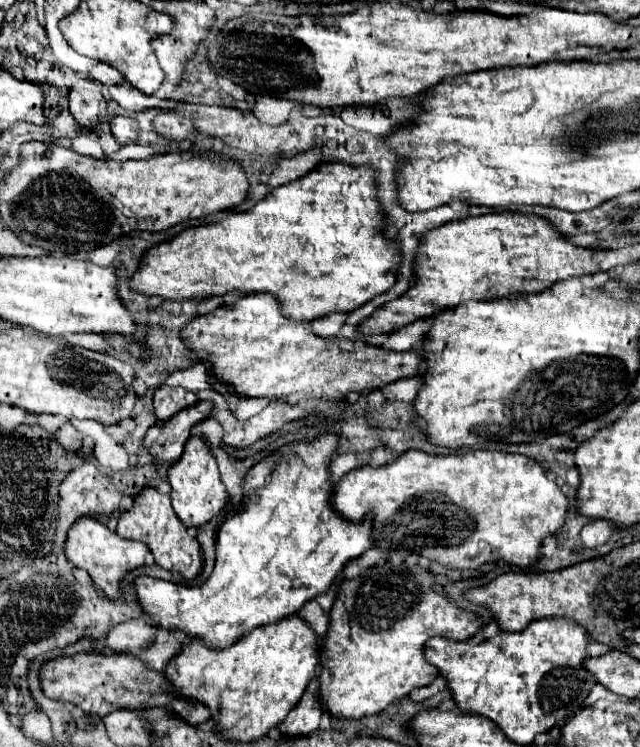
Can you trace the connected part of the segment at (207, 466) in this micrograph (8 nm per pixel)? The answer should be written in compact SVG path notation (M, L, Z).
M200 437L188 439L182 457L168 469L168 483L172 485L172 507L186 527L200 527L208 523L228 503L228 493L220 479L216 459Z

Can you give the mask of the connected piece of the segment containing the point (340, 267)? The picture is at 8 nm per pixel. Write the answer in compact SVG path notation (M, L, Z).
M320 163L304 177L276 187L252 209L230 213L220 223L190 227L174 239L150 247L140 267L130 277L130 289L142 295L156 295L168 301L196 297L222 297L232 291L270 293L282 303L282 315L298 321L314 321L330 313L348 313L366 301L388 291L396 281L400 253L384 233L384 213L376 201L374 171L354 169L346 163Z

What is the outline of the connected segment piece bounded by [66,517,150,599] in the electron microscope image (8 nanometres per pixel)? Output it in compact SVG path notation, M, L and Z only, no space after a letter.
M92 517L78 519L70 529L66 537L66 557L80 569L86 569L92 577L94 585L108 597L118 599L120 597L120 581L122 577L134 569L146 563L146 555L150 549L140 541L126 541L118 537L114 531L110 531L106 525Z

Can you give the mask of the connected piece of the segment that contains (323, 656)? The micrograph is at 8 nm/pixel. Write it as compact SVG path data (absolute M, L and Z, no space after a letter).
M384 565L384 567L374 567L374 569L366 569L358 579L348 579L340 585L338 589L338 597L332 605L332 611L330 611L330 625L328 625L328 631L326 635L320 639L320 675L318 675L318 681L320 681L320 693L318 697L322 699L322 707L326 707L326 711L332 715L332 717L338 717L338 719L362 719L362 717L368 717L368 715L376 715L380 711L384 711L392 701L396 699L402 699L406 697L412 689L416 687L426 687L430 685L436 677L438 677L438 671L426 663L426 659L422 657L422 645L426 643L426 639L430 637L446 637L446 639L452 639L452 641L466 641L470 639L476 631L480 629L480 619L474 615L474 613L468 613L468 611L462 611L456 607L454 601L450 601L444 591L440 591L436 587L436 579L434 575L430 575L426 569L422 567L400 567L400 569L394 569L390 565Z

